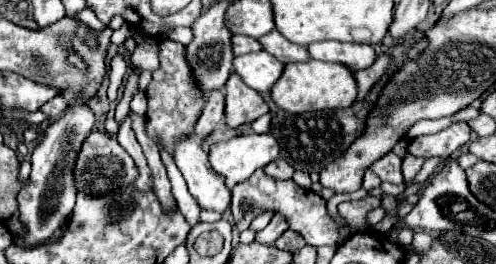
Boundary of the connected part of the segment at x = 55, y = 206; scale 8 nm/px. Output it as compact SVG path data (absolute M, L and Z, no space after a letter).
M77 101L69 105L67 113L55 121L43 135L43 139L35 145L35 151L31 155L31 177L29 183L21 189L17 201L21 211L21 221L25 227L29 227L29 235L25 235L25 243L29 247L41 243L53 231L71 215L75 205L75 187L73 187L73 159L77 157L77 151L85 139L85 135L91 133L91 127L95 123L95 117L89 107L85 107L83 101Z

